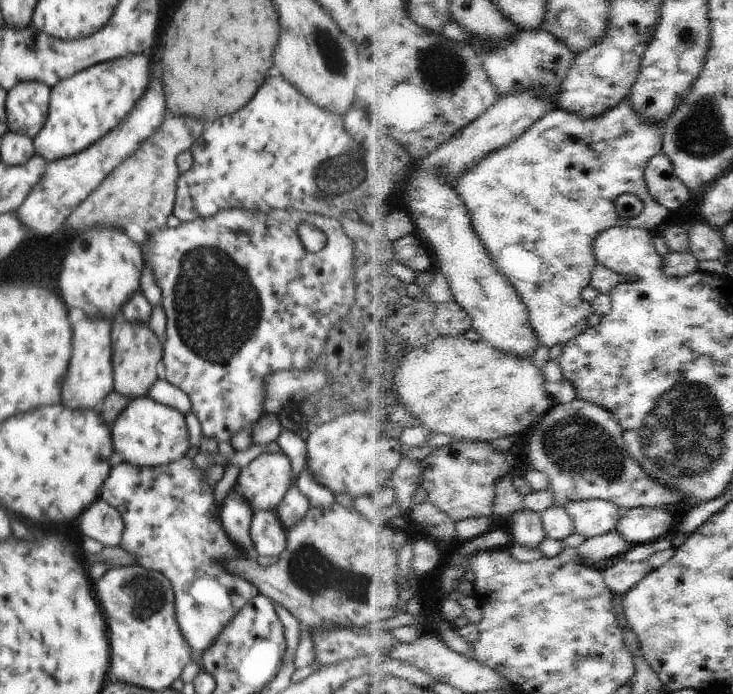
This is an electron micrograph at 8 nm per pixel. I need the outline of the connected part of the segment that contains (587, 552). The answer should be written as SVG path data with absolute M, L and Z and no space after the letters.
M618 531L609 532L604 536L600 535L587 539L579 546L581 563L590 560L600 562L601 560L610 560L610 558L624 558L634 545L624 538L624 534Z

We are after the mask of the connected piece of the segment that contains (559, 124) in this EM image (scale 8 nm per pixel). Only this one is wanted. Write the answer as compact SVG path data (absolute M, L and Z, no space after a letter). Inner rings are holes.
M626 98L620 106L616 106L614 110L610 110L608 114L604 116L598 116L598 118L582 118L578 114L572 114L570 110L557 110L551 111L542 120L536 122L528 132L522 135L520 140L516 140L514 144L490 154L484 162L476 164L474 168L470 168L460 180L458 180L458 192L466 202L468 210L472 212L472 220L474 220L474 230L480 234L480 238L484 240L484 244L491 250L492 258L496 262L496 268L500 270L500 274L505 274L512 284L518 289L521 297L528 304L532 322L534 328L538 331L541 338L541 344L548 348L554 348L556 345L568 346L574 338L578 338L580 334L584 334L586 330L590 330L590 324L588 320L595 313L593 303L588 302L582 298L582 292L592 284L592 272L594 268L598 266L596 241L598 236L611 228L616 227L640 227L650 232L659 233L662 229L671 222L671 208L660 204L658 200L652 196L650 189L648 188L648 182L646 173L650 164L650 161L664 149L664 138L666 134L666 125L662 124L658 128L658 124L650 122L650 120L644 120L638 110L634 108L631 98ZM633 193L637 194L644 202L644 210L636 217L630 219L624 219L620 217L618 212L618 206L616 206L616 200L622 196L622 194Z

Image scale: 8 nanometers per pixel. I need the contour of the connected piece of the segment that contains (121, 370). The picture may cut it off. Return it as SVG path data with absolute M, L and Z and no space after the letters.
M118 314L110 330L113 364L113 391L126 396L130 401L148 396L150 388L161 376L160 362L163 357L163 342L142 322L126 322Z

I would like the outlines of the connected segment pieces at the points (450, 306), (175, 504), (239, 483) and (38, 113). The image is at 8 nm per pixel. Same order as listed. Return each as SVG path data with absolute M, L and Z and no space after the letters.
M456 300L439 303L434 326L444 336L464 336L468 330L473 329L473 318L466 308Z
M186 455L166 464L166 466L154 466L154 468L134 468L132 464L120 462L110 470L108 480L104 481L99 491L99 498L113 506L120 512L124 520L124 530L119 546L122 546L138 565L146 570L161 572L172 585L175 605L176 622L180 626L182 636L192 648L192 661L200 665L200 656L204 650L208 650L218 634L230 624L230 620L254 598L260 594L254 583L240 578L236 574L230 574L226 570L226 562L236 558L240 554L236 547L223 532L222 523L217 513L218 506L214 500L214 489L202 474L204 469L194 466L192 459Z
M265 451L258 457L254 458L247 466L242 467L233 489L250 504L252 512L264 512L264 510L275 510L282 502L286 491L292 484L292 474L297 467L285 454L267 454Z
M19 82L7 92L8 130L34 138L46 124L51 88L44 82Z

